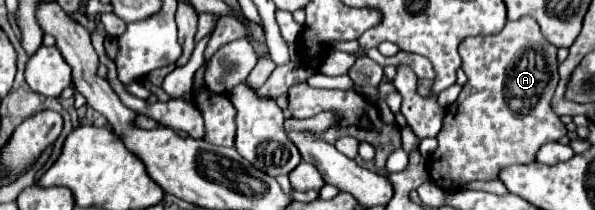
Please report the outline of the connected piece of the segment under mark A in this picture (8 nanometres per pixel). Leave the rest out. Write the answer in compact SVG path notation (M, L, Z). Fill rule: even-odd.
M532 17L508 21L498 35L476 35L468 37L460 45L462 69L468 77L458 99L446 109L444 125L436 135L438 147L428 157L430 179L440 189L462 189L472 181L494 181L500 177L500 169L508 165L528 165L536 161L540 145L566 137L566 127L560 117L552 111L550 101L560 81L556 47L550 45L542 35L540 27Z

